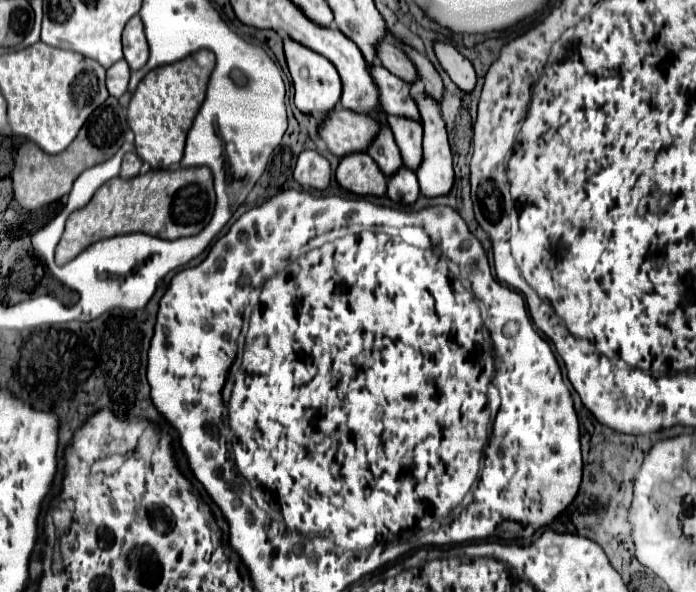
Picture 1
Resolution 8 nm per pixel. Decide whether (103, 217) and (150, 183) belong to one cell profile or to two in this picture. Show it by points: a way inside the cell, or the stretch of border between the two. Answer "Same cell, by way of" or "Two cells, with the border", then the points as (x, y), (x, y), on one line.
Same cell, by way of (105, 212)

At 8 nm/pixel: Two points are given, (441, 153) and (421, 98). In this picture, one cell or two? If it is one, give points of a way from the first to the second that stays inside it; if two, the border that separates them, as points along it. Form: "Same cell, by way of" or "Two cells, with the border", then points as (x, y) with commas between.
Same cell, by way of (438, 126)

